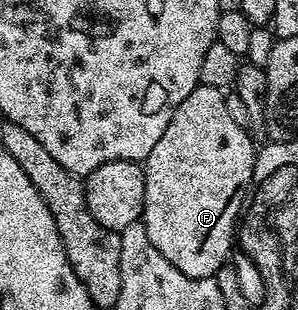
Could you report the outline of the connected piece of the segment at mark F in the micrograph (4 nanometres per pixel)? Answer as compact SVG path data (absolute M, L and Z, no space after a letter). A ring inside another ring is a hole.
M197 85L190 93L190 97L186 97L186 101L182 101L182 105L178 105L174 117L170 117L170 125L166 125L166 133L162 133L162 137L158 137L158 145L154 145L154 149L150 149L148 158L143 160L144 184L146 185L144 214L142 216L144 228L154 245L154 249L158 249L158 253L162 253L162 257L166 257L166 261L170 261L170 265L174 265L174 269L186 273L186 277L191 279L213 278L216 270L223 263L229 262L231 255L228 254L232 251L232 243L234 247L234 236L238 231L238 220L248 194L248 186L252 183L252 175L258 171L256 167L257 150L257 144L248 134L245 124L234 121L234 117L230 117L230 109L226 109L225 92L213 87Z

